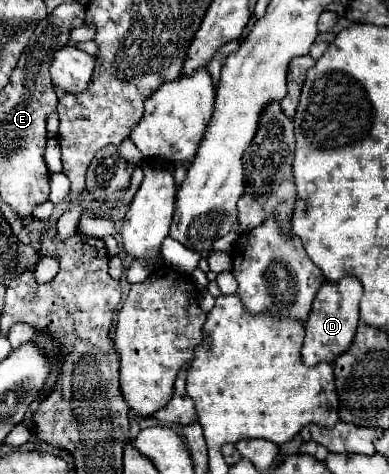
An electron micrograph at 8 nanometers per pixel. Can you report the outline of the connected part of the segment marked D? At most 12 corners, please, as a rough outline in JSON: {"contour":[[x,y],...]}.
{"contour":[[323,282],[305,322],[303,362],[351,346],[363,286]]}

